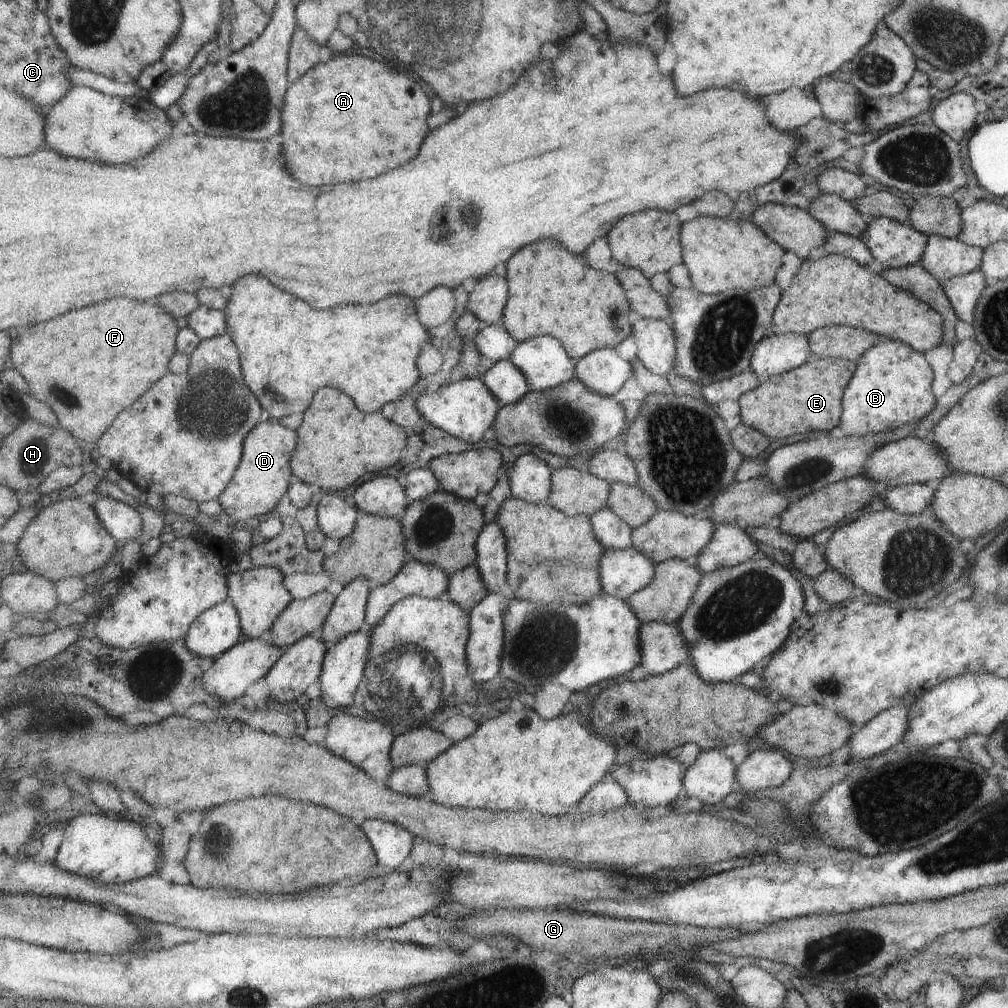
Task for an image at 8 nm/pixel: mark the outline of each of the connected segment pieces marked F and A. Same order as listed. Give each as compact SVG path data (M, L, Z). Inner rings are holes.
M117 298L107 304L75 310L65 316L59 316L57 320L29 328L25 334L21 334L21 338L12 342L10 362L13 364L12 368L22 375L28 385L30 391L27 394L45 402L54 411L61 428L67 429L79 441L96 443L113 426L115 418L121 414L123 408L141 400L149 386L157 384L168 374L169 362L177 352L179 334L180 329L177 328L175 320L163 308ZM89 402L91 406L95 406L95 410L81 410L81 406Z
M341 54L333 57L327 63L315 65L306 75L289 83L280 116L282 120L281 142L285 144L283 160L285 160L285 164L289 164L289 172L293 172L293 176L297 176L301 180L301 184L309 184L309 186L325 186L325 184L337 184L337 182L345 184L345 182L359 182L365 178L377 178L377 176L389 172L391 168L397 168L405 162L411 162L419 154L421 144L423 144L425 136L429 134L429 126L427 126L429 114L431 114L431 100L423 92L423 86L417 80L413 80L405 72L393 70L391 66L371 57Z

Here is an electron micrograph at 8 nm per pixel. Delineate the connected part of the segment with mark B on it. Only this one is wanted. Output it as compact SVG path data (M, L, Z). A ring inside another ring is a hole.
M885 339L885 342L875 344L856 360L853 374L844 388L840 400L841 412L838 424L841 432L847 437L865 437L892 431L922 419L936 403L932 393L933 378L925 357L903 341Z

